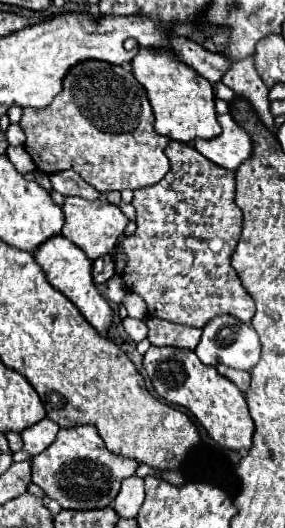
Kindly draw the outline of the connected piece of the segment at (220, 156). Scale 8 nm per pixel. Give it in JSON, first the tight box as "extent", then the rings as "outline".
{"extent":[195,114,253,172],"outline":[[[231,114],[219,116],[219,124],[223,128],[221,136],[213,140],[195,140],[195,150],[209,158],[213,164],[235,172],[239,164],[243,164],[253,150],[253,142],[249,134],[235,124]]]}

